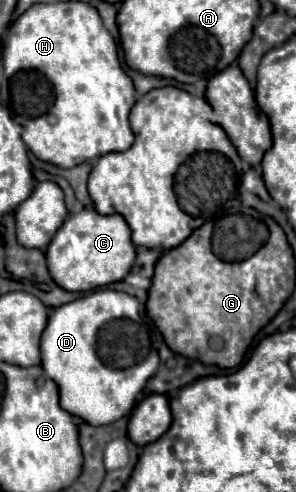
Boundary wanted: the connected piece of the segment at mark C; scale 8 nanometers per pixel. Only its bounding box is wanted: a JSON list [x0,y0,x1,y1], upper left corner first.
[46,210,136,292]

